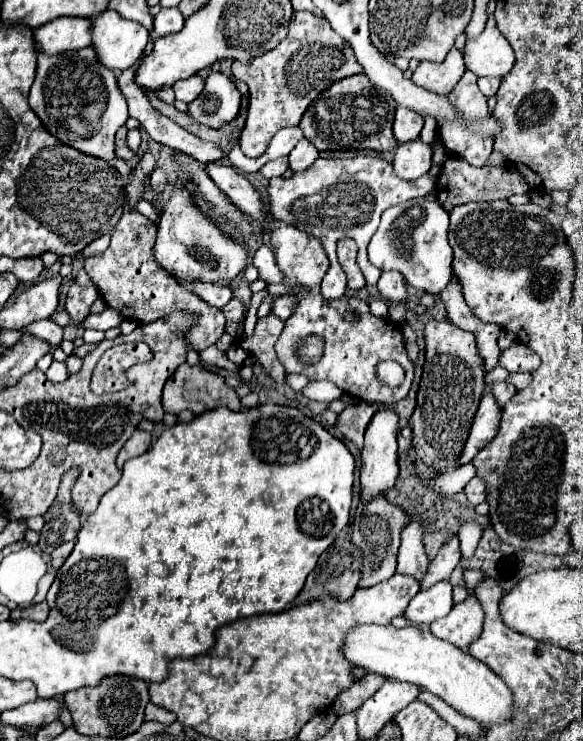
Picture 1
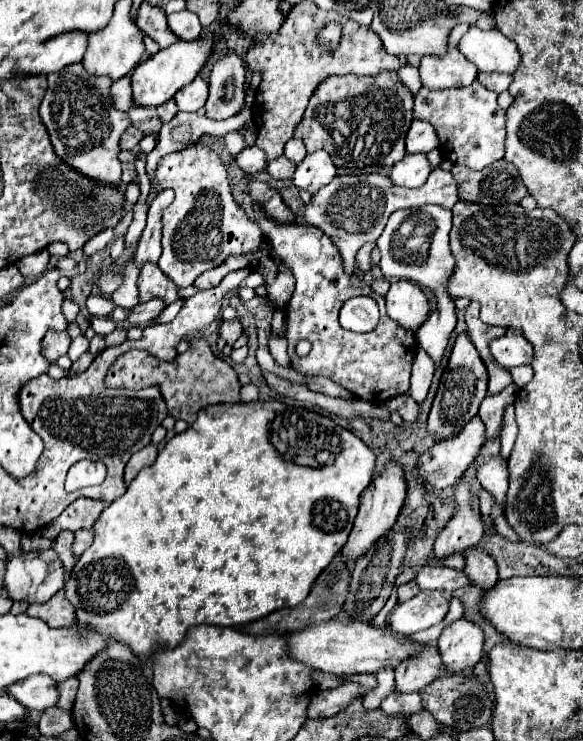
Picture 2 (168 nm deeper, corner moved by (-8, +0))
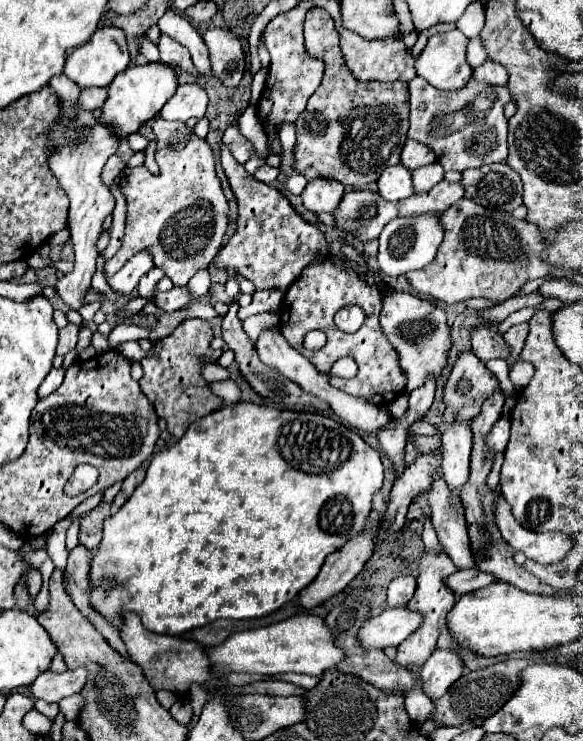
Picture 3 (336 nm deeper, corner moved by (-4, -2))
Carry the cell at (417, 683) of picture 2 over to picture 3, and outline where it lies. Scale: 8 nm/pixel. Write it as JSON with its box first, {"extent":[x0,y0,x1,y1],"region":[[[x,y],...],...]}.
{"extent":[396,551,458,667],"region":[[[424,551],[422,553],[422,559],[418,563],[418,587],[416,587],[416,593],[408,601],[406,607],[410,611],[422,613],[424,619],[422,619],[420,627],[408,639],[404,639],[404,643],[398,645],[396,663],[400,667],[406,667],[406,665],[418,665],[418,667],[422,667],[428,661],[428,657],[432,655],[436,639],[438,639],[438,633],[444,629],[446,615],[454,607],[454,603],[456,603],[456,595],[446,587],[446,577],[452,575],[452,573],[456,573],[456,571],[458,571],[456,565],[452,563],[452,559],[444,551]]]}

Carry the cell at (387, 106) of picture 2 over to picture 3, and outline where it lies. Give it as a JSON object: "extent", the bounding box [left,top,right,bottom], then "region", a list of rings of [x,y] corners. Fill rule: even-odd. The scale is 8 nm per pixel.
{"extent":[294,7,408,189],"region":[[[320,7],[308,11],[304,37],[308,53],[324,59],[326,71],[322,85],[308,99],[306,111],[296,121],[294,169],[308,181],[334,179],[346,189],[368,189],[378,181],[384,167],[400,163],[408,131],[408,85],[402,81],[358,81],[344,65],[332,17]],[[358,97],[362,97],[362,109],[358,107]]]}

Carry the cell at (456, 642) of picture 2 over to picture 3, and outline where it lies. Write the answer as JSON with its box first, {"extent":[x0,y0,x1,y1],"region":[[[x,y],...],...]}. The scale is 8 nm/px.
{"extent":[420,649,462,701],"region":[[[450,649],[434,651],[430,659],[424,663],[420,671],[422,679],[422,691],[428,695],[432,701],[440,699],[448,687],[462,675],[462,661],[458,653]]]}

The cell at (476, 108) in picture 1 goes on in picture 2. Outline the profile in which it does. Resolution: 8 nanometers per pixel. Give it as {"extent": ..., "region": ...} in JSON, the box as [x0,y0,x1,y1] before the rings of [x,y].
{"extent":[414,81,504,169],"region":[[[474,81],[460,89],[420,89],[414,99],[414,119],[422,119],[434,125],[442,145],[442,155],[452,163],[466,165],[470,169],[484,169],[486,165],[504,157],[504,109],[496,103],[496,93]]]}

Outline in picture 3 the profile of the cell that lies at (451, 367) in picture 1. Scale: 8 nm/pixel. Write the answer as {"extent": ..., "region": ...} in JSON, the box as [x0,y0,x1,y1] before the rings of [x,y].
{"extent":[444,353,500,421],"region":[[[462,353],[448,377],[444,389],[446,411],[460,421],[474,419],[484,399],[500,391],[496,375],[472,353]]]}

